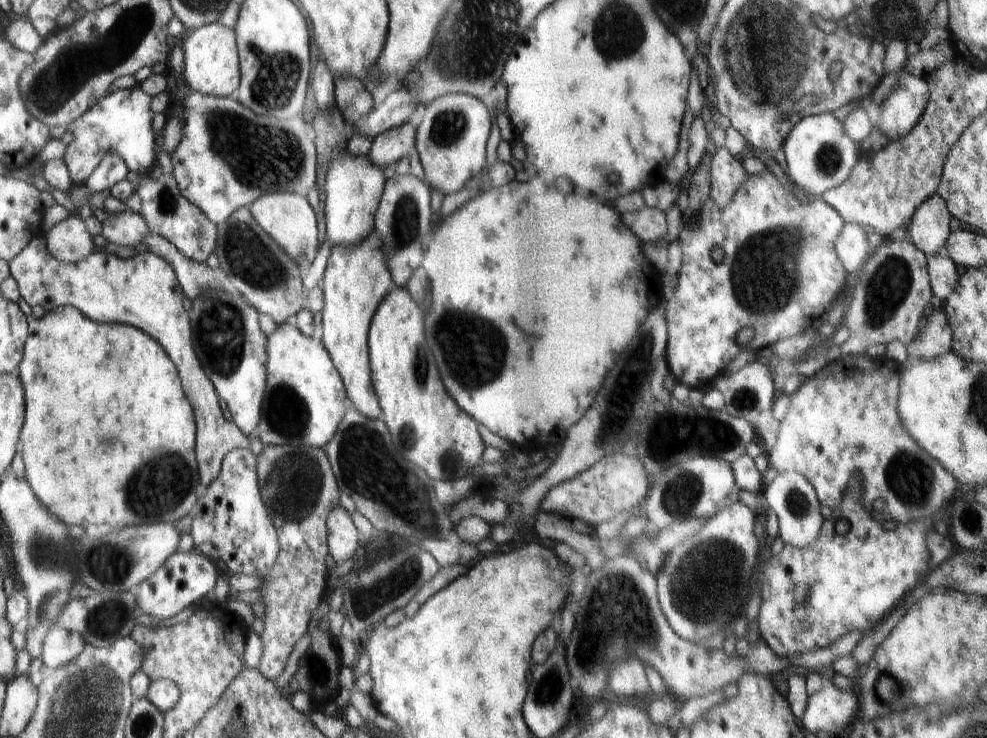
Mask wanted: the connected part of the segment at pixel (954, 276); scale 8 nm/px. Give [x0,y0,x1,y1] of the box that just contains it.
[927,253,961,302]

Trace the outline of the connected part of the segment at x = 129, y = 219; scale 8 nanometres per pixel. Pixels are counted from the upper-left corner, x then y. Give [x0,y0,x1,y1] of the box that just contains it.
[100,211,150,247]

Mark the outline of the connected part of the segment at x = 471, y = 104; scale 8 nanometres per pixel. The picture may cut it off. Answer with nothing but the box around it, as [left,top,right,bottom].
[415,93,490,193]

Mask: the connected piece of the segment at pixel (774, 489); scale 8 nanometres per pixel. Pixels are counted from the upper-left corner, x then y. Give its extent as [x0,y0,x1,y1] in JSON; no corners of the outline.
[761,471,822,548]

